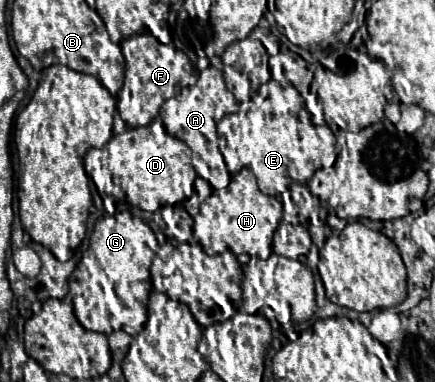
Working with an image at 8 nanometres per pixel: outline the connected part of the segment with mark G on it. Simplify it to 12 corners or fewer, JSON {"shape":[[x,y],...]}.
{"shape":[[105,214],[70,277],[84,329],[138,335],[159,243]]}

